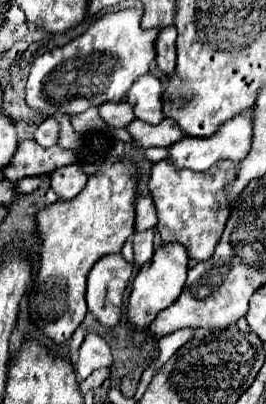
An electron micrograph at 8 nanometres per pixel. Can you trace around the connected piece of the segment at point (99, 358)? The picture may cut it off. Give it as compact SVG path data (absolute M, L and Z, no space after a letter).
M87 335L81 349L79 349L79 359L77 359L77 373L81 379L91 375L95 369L105 369L111 367L113 355L107 343L99 335Z

